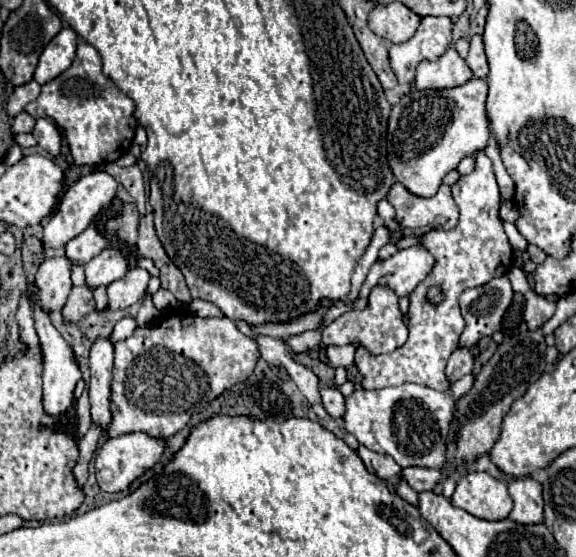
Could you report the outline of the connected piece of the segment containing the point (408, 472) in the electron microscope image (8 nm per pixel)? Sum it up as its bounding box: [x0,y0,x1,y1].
[400,468,442,492]

